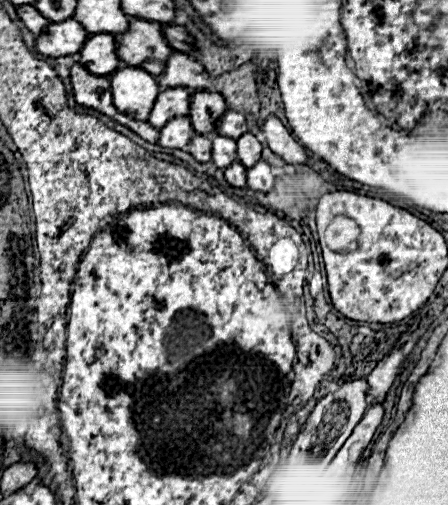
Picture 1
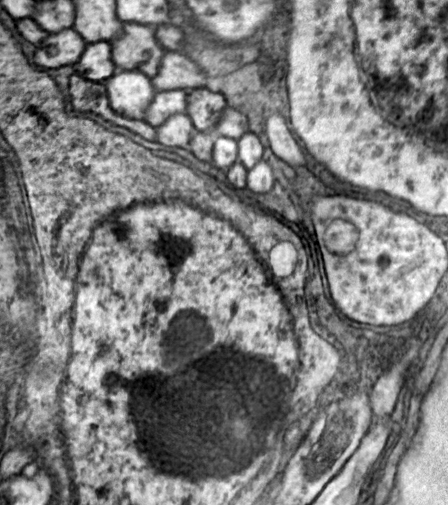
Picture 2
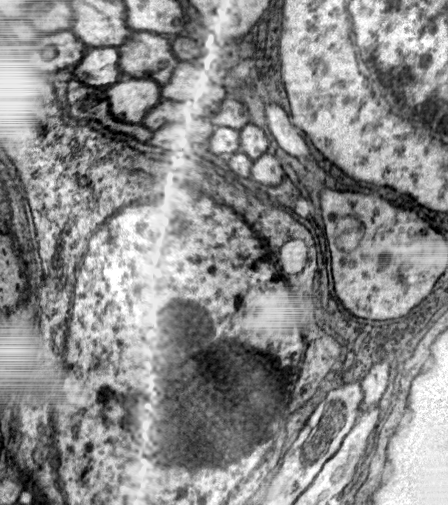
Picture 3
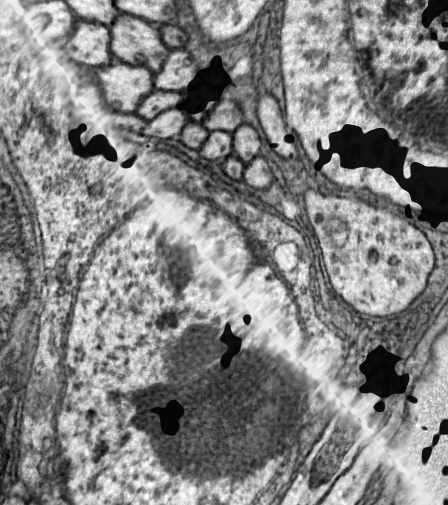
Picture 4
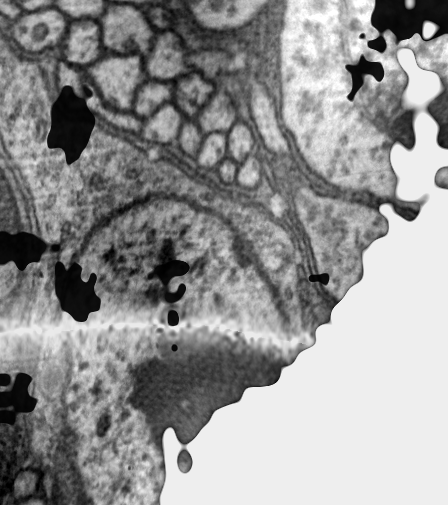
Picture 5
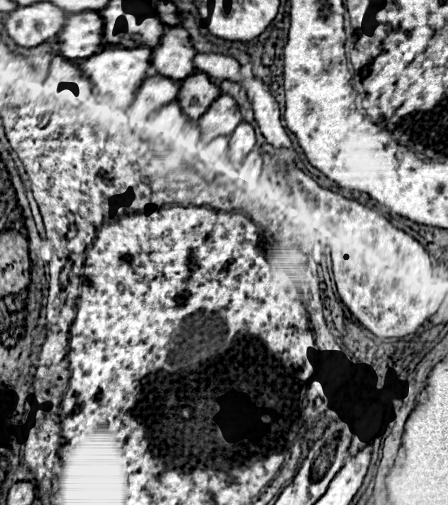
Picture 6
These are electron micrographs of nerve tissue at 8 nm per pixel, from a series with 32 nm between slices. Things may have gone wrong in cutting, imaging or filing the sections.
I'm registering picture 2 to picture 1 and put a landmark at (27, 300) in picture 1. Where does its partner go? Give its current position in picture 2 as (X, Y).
(34, 298)

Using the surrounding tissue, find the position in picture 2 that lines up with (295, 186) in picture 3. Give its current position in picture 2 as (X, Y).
(284, 190)

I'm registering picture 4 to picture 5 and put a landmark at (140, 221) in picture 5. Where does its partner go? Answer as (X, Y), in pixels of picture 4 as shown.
(147, 223)

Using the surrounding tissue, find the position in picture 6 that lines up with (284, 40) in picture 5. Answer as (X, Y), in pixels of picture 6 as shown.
(288, 55)

